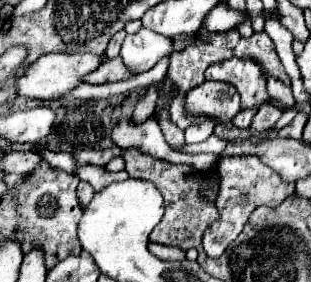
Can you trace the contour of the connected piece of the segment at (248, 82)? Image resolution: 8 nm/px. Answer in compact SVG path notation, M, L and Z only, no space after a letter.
M226 59L214 63L206 69L206 79L218 79L234 83L241 96L241 109L250 109L254 105L270 103L270 95L266 91L266 75L254 61L242 59Z

